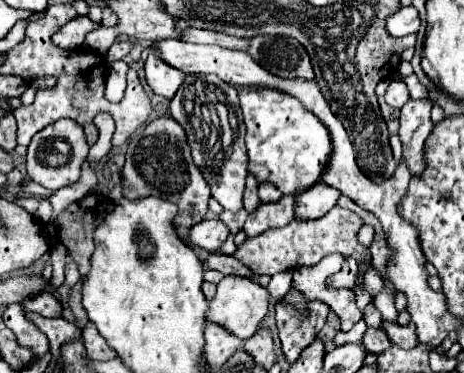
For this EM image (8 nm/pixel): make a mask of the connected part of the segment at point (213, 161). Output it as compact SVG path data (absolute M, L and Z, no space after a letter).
M187 75L175 97L171 99L171 117L185 129L191 147L193 161L201 169L205 181L211 187L211 195L221 203L223 209L237 213L243 207L243 189L247 177L247 149L245 149L245 125L241 121L241 109L237 89L215 75Z

